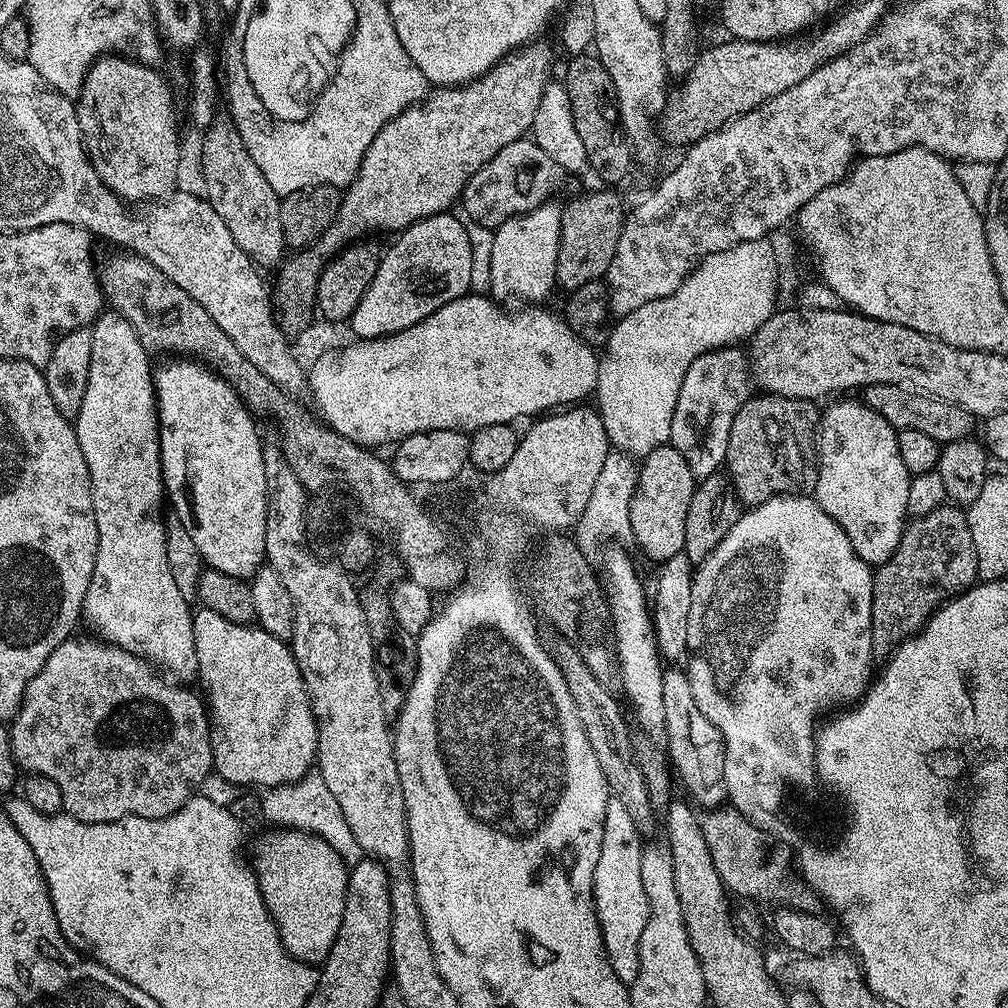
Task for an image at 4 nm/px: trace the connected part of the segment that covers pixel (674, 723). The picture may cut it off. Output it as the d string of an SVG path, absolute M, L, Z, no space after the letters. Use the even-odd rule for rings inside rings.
M668 666L662 678L662 737L668 743L667 761L678 777L678 782L689 792L687 795L701 809L719 808L728 800L728 787L724 773L724 743L722 734L706 714L702 714L687 671L680 666ZM680 775L680 780L679 776ZM696 800L697 801L696 801ZM700 804L701 805L700 805Z

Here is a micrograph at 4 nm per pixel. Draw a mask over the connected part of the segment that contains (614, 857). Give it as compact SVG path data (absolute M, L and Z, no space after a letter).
M610 806L602 826L602 850L598 850L598 866L594 866L592 901L602 930L602 942L614 974L625 982L636 979L640 965L638 946L648 921L646 890L642 890L642 837L633 829L630 814L619 806Z

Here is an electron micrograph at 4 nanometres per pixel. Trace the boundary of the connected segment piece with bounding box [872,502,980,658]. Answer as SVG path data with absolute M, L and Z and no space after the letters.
M951 502L938 505L930 514L909 519L904 526L904 533L900 535L898 550L886 563L879 565L875 569L872 578L872 654L876 658L887 658L903 640L909 640L916 635L912 622L902 622L904 618L908 620L910 616L920 614L918 610L924 606L932 606L930 615L932 616L948 600L953 600L962 592L962 584L971 588L977 583L980 571L978 570L978 554L974 550L974 538L970 534L968 525L968 513L963 507Z

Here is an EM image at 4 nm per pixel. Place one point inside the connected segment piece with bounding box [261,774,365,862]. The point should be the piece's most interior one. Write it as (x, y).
(307, 804)

